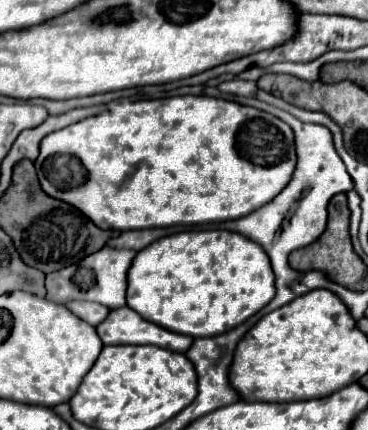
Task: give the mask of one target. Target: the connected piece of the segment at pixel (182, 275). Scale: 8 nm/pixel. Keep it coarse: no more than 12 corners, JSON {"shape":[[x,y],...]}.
{"shape":[[235,231],[167,235],[129,269],[127,305],[189,337],[275,297]]}

